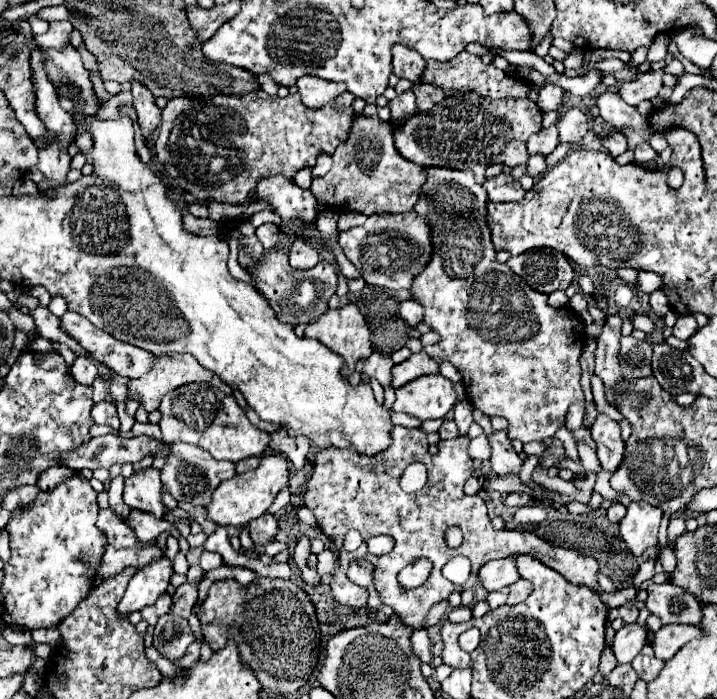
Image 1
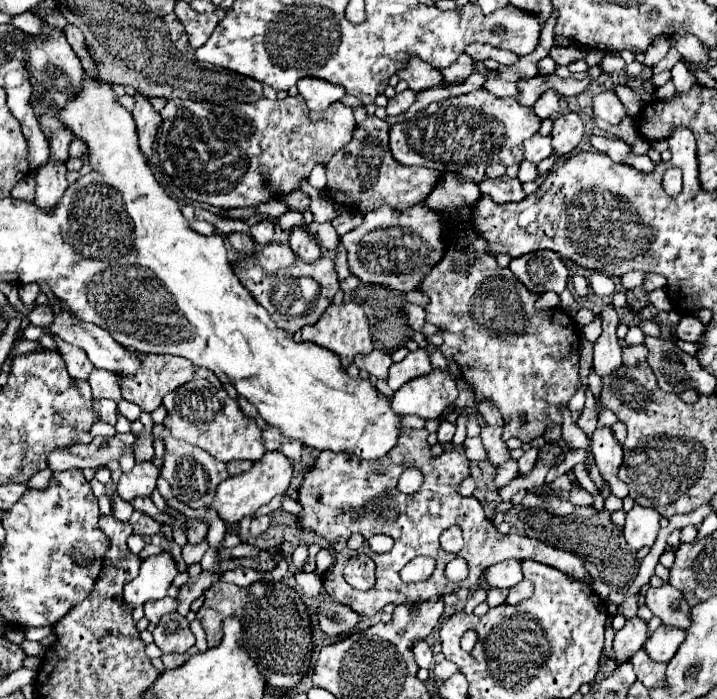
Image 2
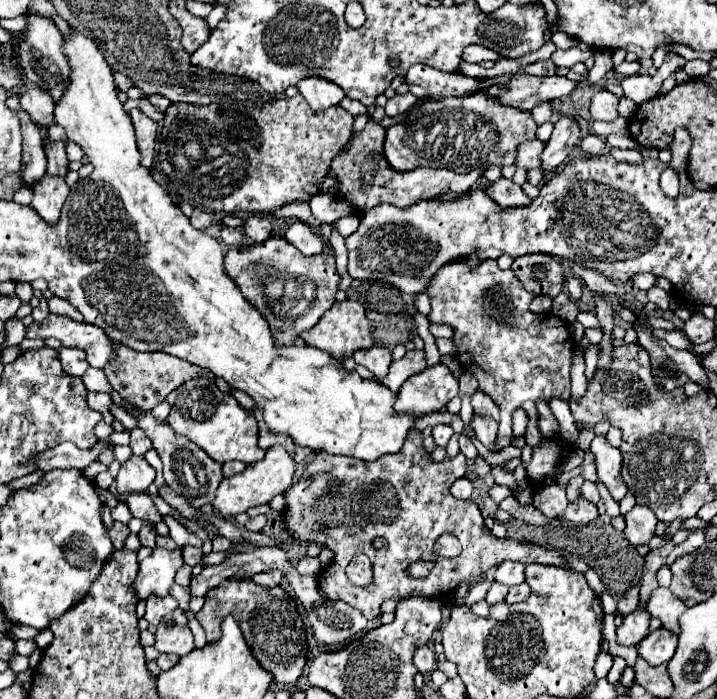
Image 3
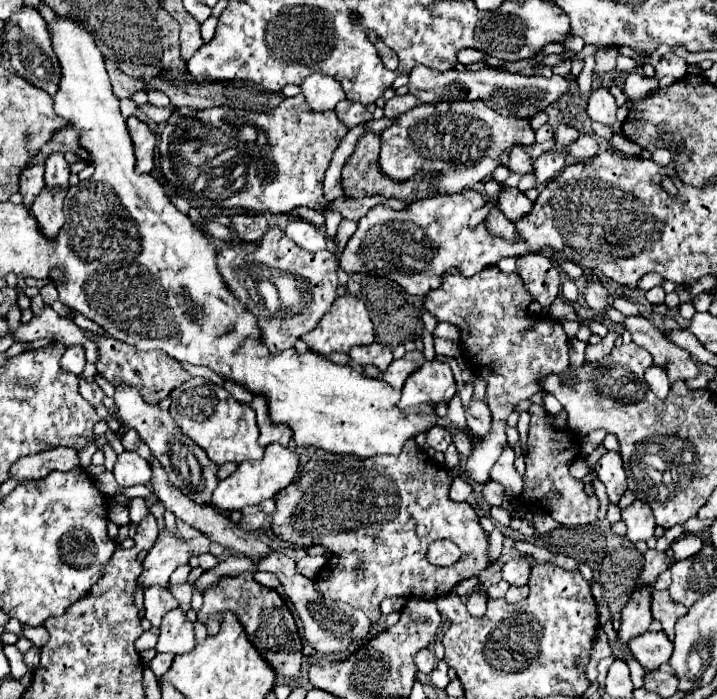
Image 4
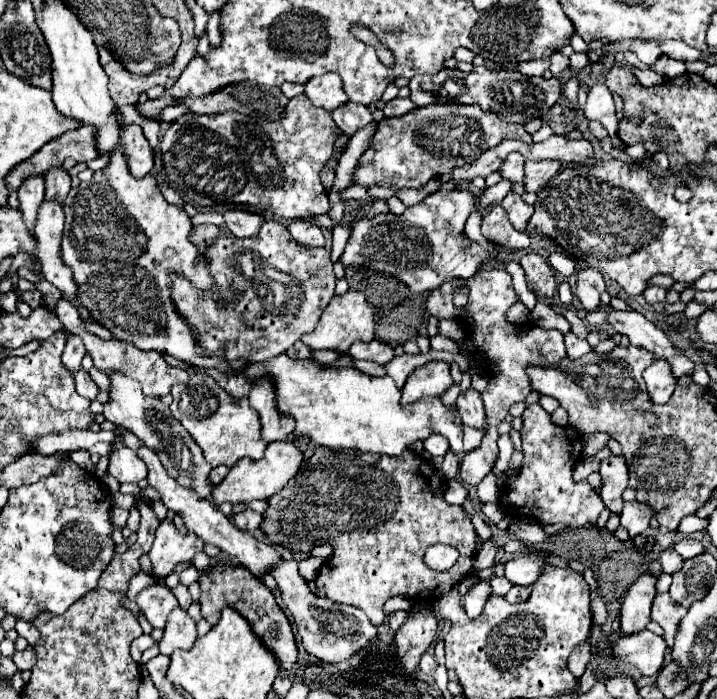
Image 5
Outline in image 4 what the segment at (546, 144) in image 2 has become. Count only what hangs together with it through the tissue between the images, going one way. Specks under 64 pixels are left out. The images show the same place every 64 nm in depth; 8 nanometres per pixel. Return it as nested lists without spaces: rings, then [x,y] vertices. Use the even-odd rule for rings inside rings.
[[[514,146],[512,148],[508,168],[512,172],[518,172],[518,174],[526,174],[526,172],[532,170],[532,156],[528,156],[528,152],[524,152],[524,146]]]

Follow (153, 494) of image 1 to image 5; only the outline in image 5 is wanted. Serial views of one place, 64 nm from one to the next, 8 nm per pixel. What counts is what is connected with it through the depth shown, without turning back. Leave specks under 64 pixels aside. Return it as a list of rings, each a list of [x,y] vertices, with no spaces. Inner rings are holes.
[[[130,448],[114,450],[108,464],[108,474],[112,474],[120,484],[124,482],[140,482],[148,476],[146,464],[138,458],[138,454]]]

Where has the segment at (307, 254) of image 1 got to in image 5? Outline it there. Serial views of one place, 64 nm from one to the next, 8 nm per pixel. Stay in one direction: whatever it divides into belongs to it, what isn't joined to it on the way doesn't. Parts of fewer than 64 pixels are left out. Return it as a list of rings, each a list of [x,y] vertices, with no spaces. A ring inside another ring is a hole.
[[[294,220],[292,224],[288,224],[288,232],[292,234],[292,238],[298,244],[304,244],[308,248],[318,248],[324,246],[324,234],[318,226],[310,224],[308,220]]]

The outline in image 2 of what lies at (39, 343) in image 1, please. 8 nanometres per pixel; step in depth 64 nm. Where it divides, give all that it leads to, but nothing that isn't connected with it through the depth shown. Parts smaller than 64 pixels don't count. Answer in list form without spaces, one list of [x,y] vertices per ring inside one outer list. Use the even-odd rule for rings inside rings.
[[[23,338],[11,351],[14,351],[16,355],[23,355],[39,349],[42,349],[42,347],[38,341],[28,341]]]

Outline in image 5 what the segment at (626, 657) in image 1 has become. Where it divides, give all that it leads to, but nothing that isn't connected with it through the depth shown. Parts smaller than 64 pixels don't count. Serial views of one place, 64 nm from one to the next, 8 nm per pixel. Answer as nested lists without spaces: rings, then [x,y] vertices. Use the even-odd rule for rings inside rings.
[[[650,574],[640,576],[634,586],[626,592],[622,610],[620,610],[620,624],[622,634],[636,634],[644,630],[650,622],[650,606],[656,596],[656,578]]]

